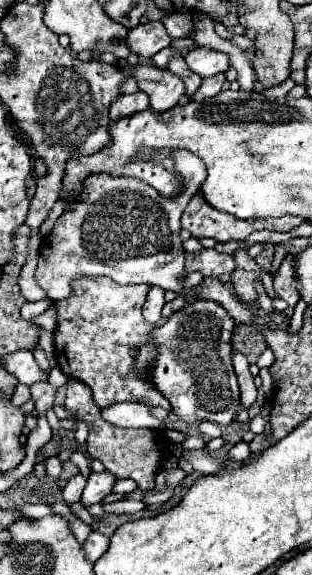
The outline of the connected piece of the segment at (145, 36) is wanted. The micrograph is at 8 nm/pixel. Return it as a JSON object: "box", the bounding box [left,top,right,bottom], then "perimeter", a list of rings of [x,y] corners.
{"box":[126,21,170,59],"perimeter":[[[148,21],[128,31],[126,45],[142,59],[152,59],[160,49],[170,45],[170,35],[160,21]]]}

